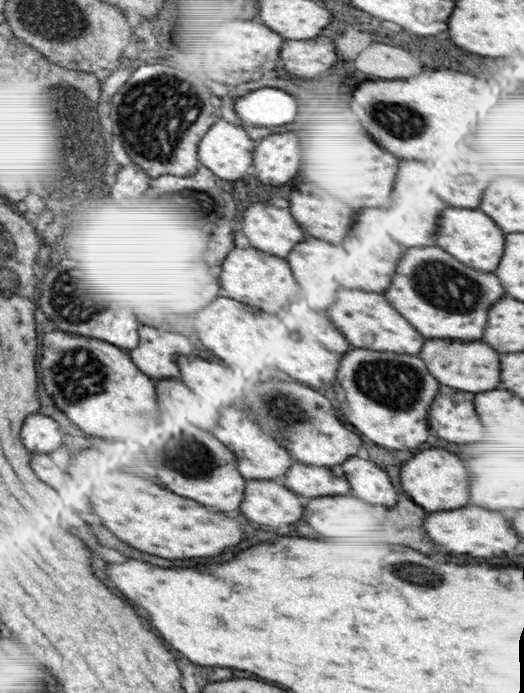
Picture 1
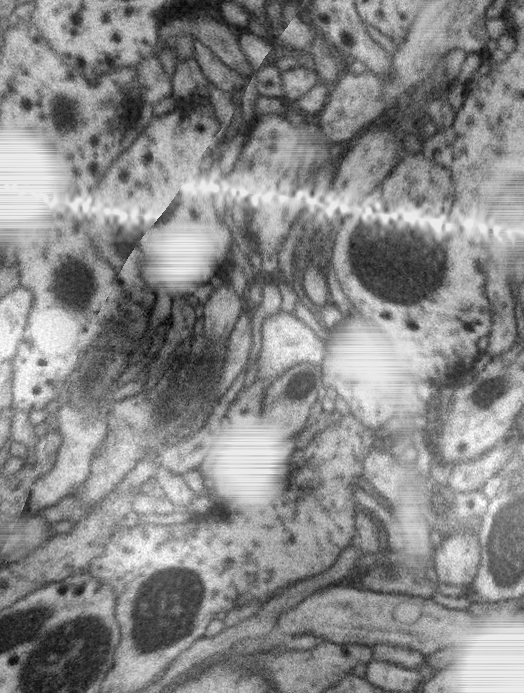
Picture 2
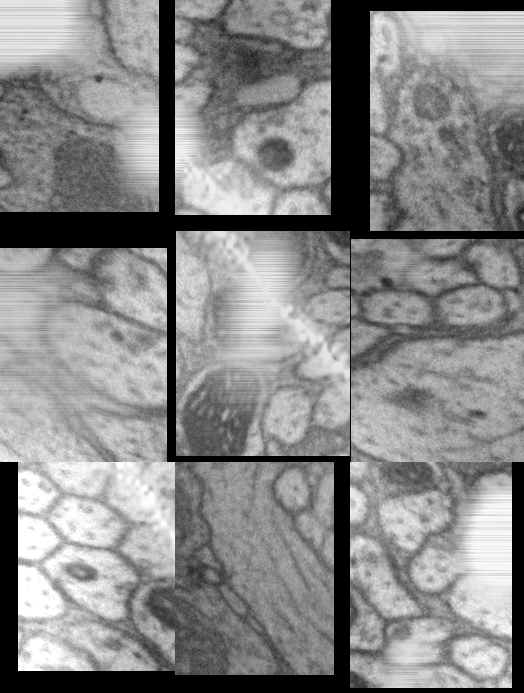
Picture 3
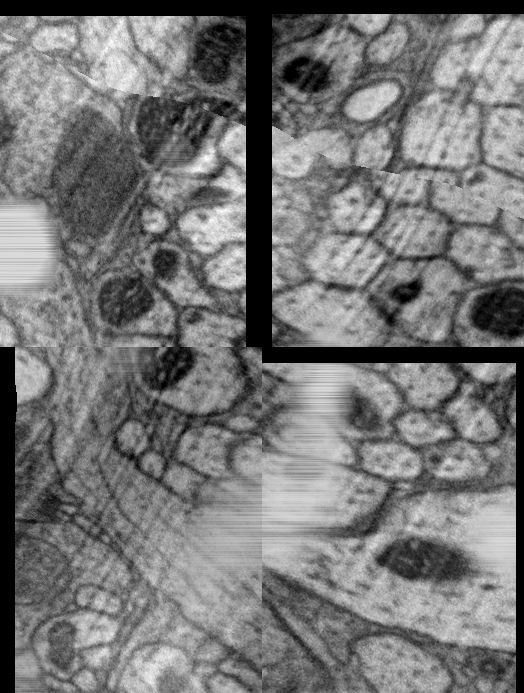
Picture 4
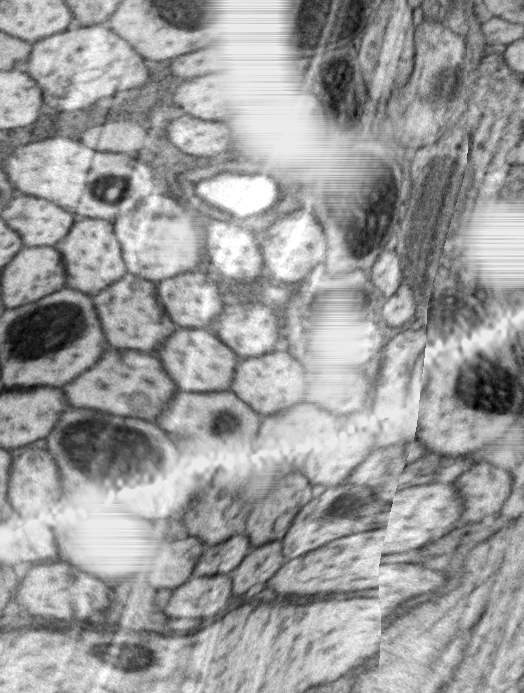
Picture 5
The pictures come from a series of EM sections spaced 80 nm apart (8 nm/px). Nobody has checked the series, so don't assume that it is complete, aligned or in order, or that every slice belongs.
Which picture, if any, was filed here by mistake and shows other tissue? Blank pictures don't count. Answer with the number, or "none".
2

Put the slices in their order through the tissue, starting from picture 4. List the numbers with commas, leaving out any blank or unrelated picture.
4, 3, 5, 1

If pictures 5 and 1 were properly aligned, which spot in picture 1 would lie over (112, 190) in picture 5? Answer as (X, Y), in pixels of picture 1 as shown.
(401, 121)

